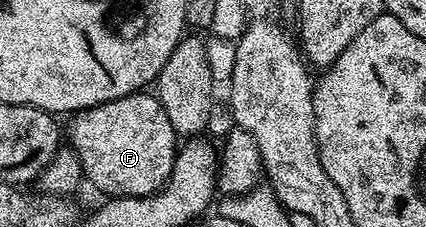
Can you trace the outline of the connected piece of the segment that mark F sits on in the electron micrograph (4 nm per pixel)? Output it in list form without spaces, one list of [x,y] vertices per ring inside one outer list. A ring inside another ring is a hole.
[[[144,90],[141,92],[130,92],[127,96],[122,96],[117,98],[113,102],[105,102],[104,104],[98,104],[92,108],[87,108],[83,112],[76,112],[70,117],[71,120],[65,124],[65,136],[69,139],[69,146],[72,150],[79,155],[79,161],[83,167],[83,174],[86,183],[92,184],[99,192],[104,192],[104,197],[114,198],[117,196],[153,196],[156,192],[159,192],[167,185],[167,179],[169,174],[173,170],[175,165],[175,153],[177,151],[177,137],[175,131],[173,130],[173,122],[169,122],[169,114],[165,114],[165,106],[161,106],[158,95],[152,94],[150,96],[150,91]]]

